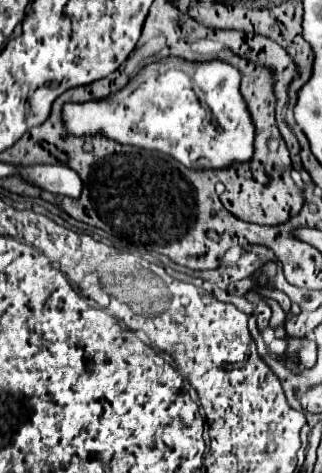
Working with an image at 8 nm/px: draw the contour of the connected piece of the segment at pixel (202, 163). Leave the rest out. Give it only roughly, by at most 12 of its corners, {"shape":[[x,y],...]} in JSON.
{"shape":[[163,57],[105,99],[65,103],[75,137],[191,169],[253,159],[241,71]]}

